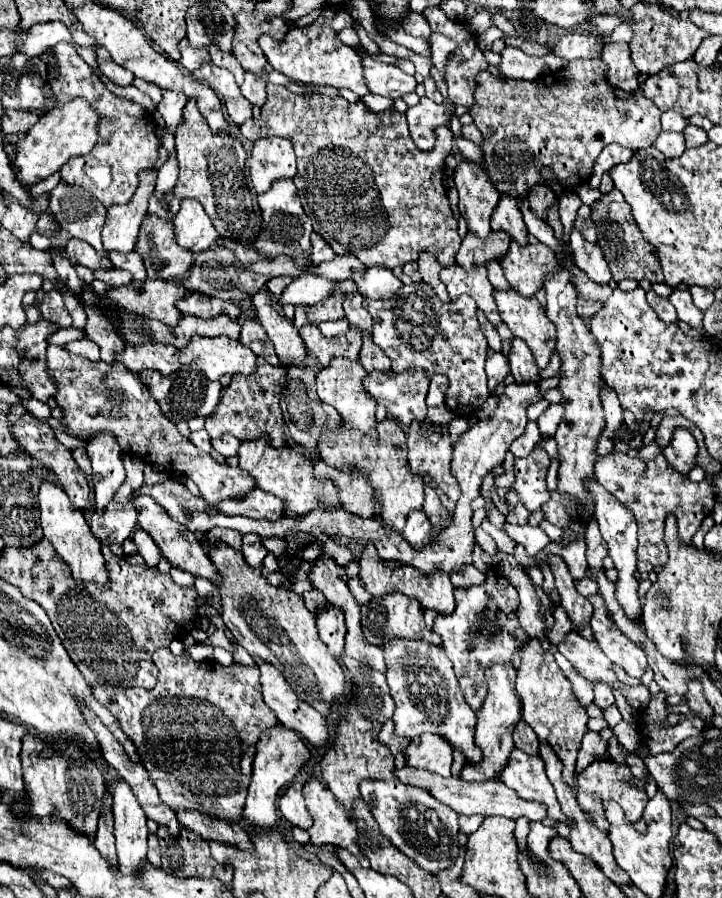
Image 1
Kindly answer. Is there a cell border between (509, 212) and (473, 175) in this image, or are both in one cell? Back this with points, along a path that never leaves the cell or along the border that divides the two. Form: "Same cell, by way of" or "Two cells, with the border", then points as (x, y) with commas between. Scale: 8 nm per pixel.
Two cells, with the border (491, 231), (490, 222), (492, 219), (492, 214), (494, 213), (494, 210), (496, 209), (498, 202), (500, 201), (501, 195)

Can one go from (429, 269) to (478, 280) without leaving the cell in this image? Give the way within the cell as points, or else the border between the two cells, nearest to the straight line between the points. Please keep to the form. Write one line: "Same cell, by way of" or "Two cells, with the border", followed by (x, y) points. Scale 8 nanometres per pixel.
Two cells, with the border (442, 267), (442, 271), (440, 272), (439, 277), (440, 280), (446, 285), (451, 301)

